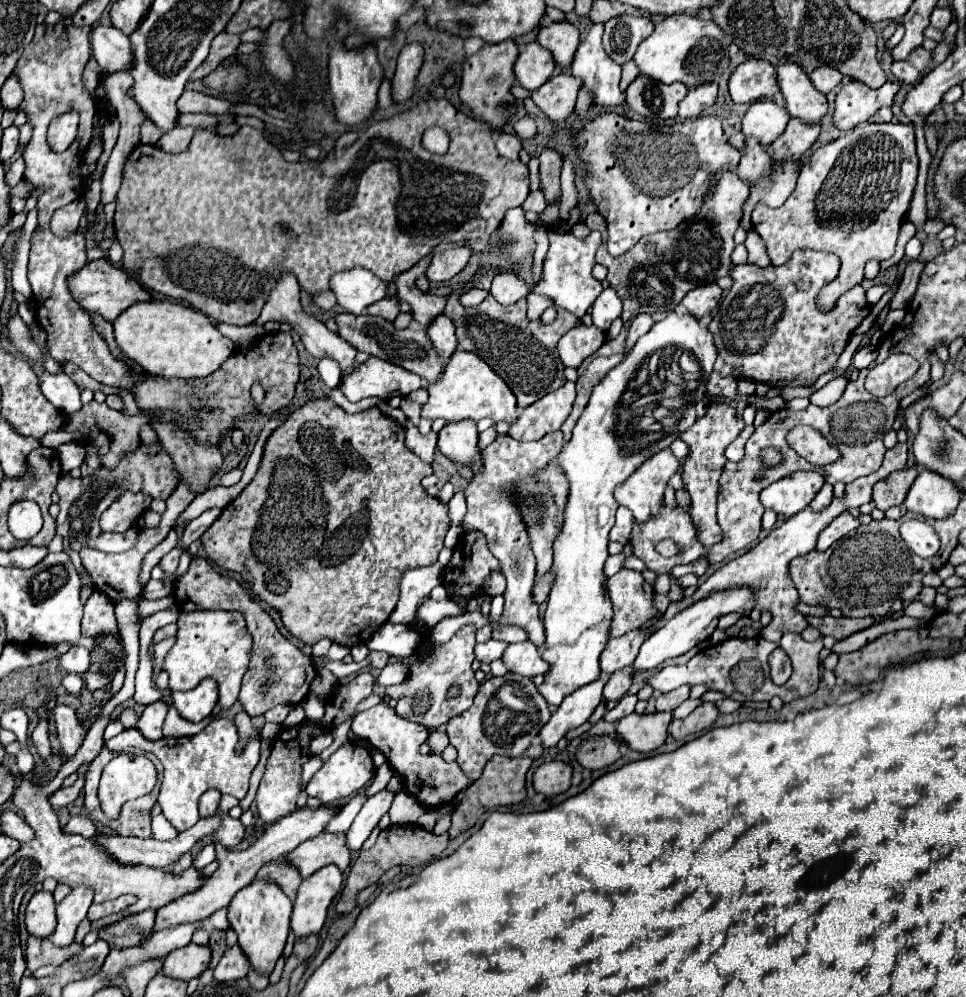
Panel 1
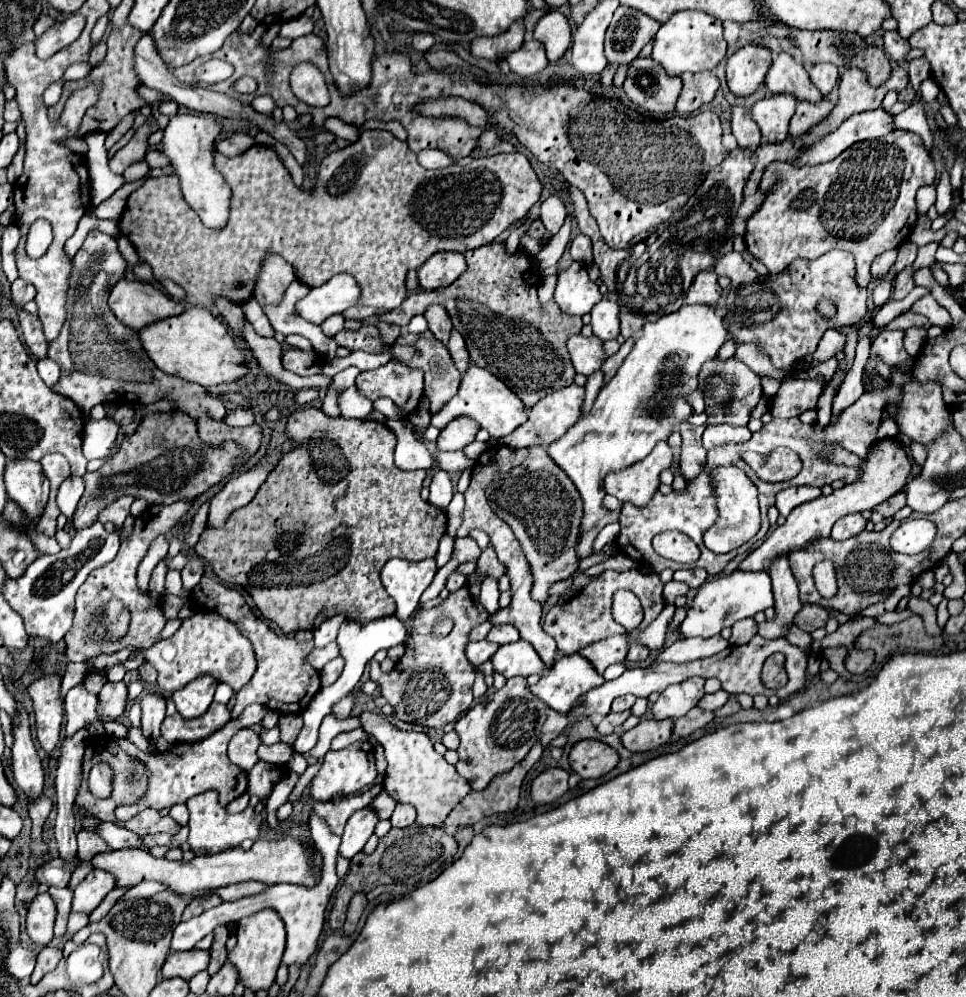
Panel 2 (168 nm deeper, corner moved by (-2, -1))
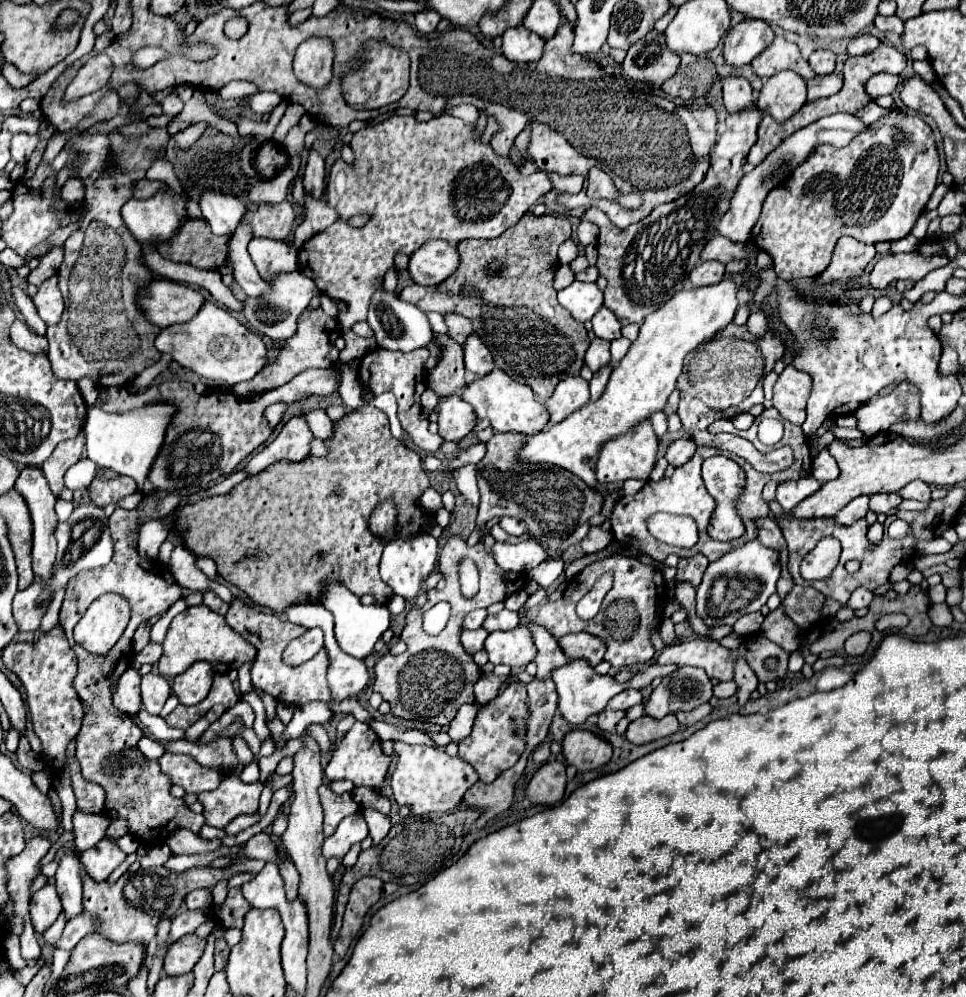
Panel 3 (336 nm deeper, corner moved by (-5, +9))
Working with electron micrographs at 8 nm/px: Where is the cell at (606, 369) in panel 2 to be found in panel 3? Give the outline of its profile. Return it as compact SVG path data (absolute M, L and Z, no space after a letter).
M609 363L609 365L601 367L601 369L593 375L593 379L591 379L591 401L597 401L597 399L601 397L603 389L605 389L605 385L607 385L607 381L609 381L611 369L613 369L613 365Z

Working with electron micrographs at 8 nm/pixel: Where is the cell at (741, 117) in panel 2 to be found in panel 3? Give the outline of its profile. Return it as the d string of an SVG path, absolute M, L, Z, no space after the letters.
M725 77L723 79L723 103L727 113L741 113L753 107L753 89L745 77Z

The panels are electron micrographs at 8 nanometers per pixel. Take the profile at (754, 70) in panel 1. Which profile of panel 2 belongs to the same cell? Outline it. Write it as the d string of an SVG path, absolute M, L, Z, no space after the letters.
M744 45L736 53L732 53L726 59L726 83L728 83L730 91L738 97L754 93L758 87L764 85L764 77L766 77L766 71L770 69L770 63L772 63L770 49L764 45Z

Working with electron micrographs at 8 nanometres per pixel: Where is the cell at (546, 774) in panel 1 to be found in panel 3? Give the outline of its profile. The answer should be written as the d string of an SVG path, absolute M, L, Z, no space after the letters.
M547 761L537 769L527 785L527 797L539 805L555 805L563 799L567 785L565 765L559 761Z

